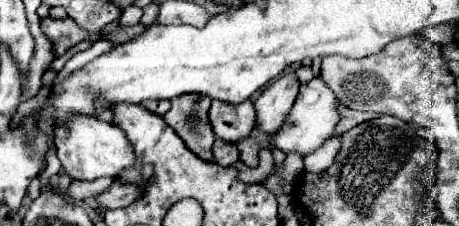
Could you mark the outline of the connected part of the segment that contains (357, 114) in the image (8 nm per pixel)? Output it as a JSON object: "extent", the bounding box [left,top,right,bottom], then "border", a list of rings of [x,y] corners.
{"extent":[333,105,379,135],"border":[[[337,105],[337,111],[341,113],[341,121],[337,123],[337,129],[333,135],[341,135],[349,129],[353,129],[355,125],[359,125],[361,121],[369,121],[371,117],[379,117],[377,113],[363,113],[363,111],[353,111],[353,109],[347,109],[343,105]]]}

